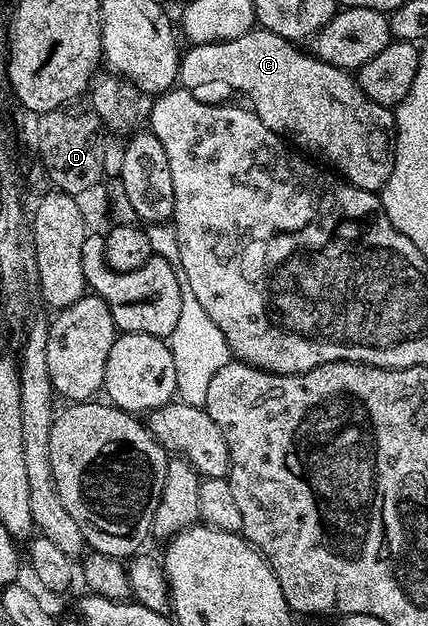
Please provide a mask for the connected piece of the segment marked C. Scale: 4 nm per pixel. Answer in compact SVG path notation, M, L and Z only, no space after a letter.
M253 28L248 34L233 40L192 45L187 49L182 51L179 60L177 82L197 100L227 104L232 101L231 93L244 94L247 97L246 105L259 117L261 124L265 124L265 128L272 130L292 147L326 164L357 188L382 191L395 163L395 115L392 107L382 106L362 96L347 98L343 102L344 70L333 64L325 64L325 60L300 48L290 38L282 38L262 28Z

